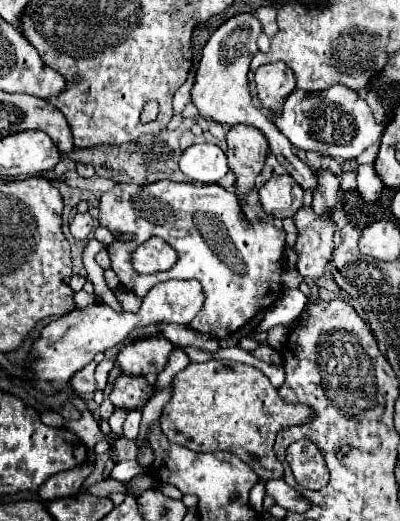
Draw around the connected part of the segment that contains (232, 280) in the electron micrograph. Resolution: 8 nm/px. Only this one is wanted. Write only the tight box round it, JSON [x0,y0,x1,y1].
[99,181,285,339]

